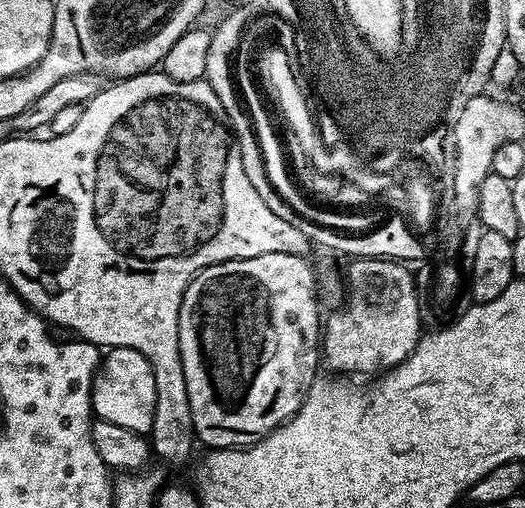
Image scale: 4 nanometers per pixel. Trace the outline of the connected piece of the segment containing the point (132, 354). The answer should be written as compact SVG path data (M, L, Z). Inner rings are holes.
M133 348L108 349L95 375L95 384L91 387L94 417L109 420L109 424L121 424L121 428L147 436L151 433L156 404L157 384L151 362Z

